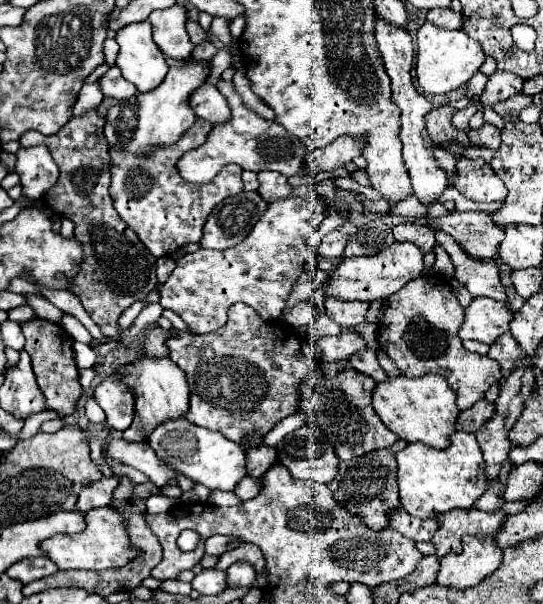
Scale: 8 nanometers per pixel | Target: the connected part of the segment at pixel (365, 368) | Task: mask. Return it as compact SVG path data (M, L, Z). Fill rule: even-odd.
M361 349L357 351L353 357L349 357L349 365L365 375L371 375L375 381L381 381L387 377L387 373L381 369L381 365L377 363L375 351L371 349Z

